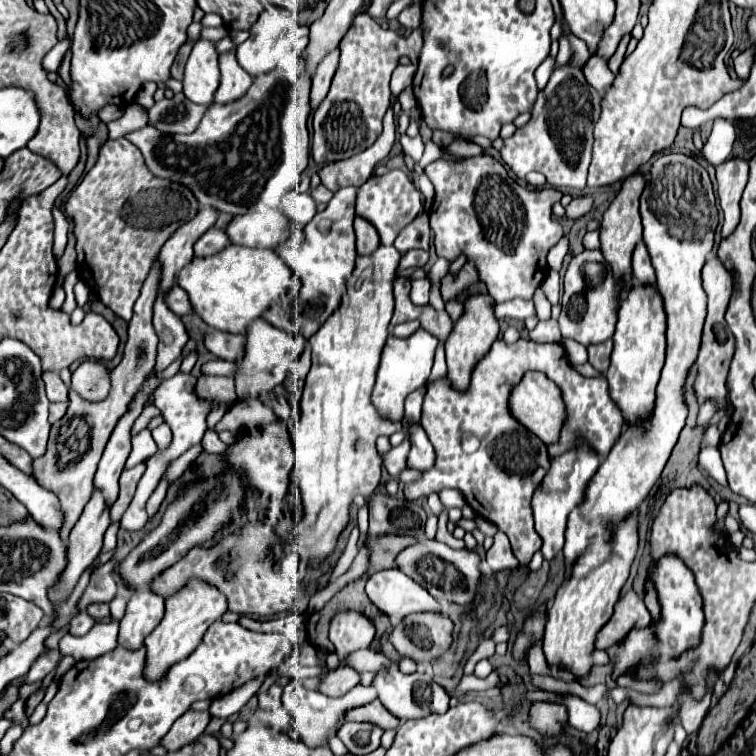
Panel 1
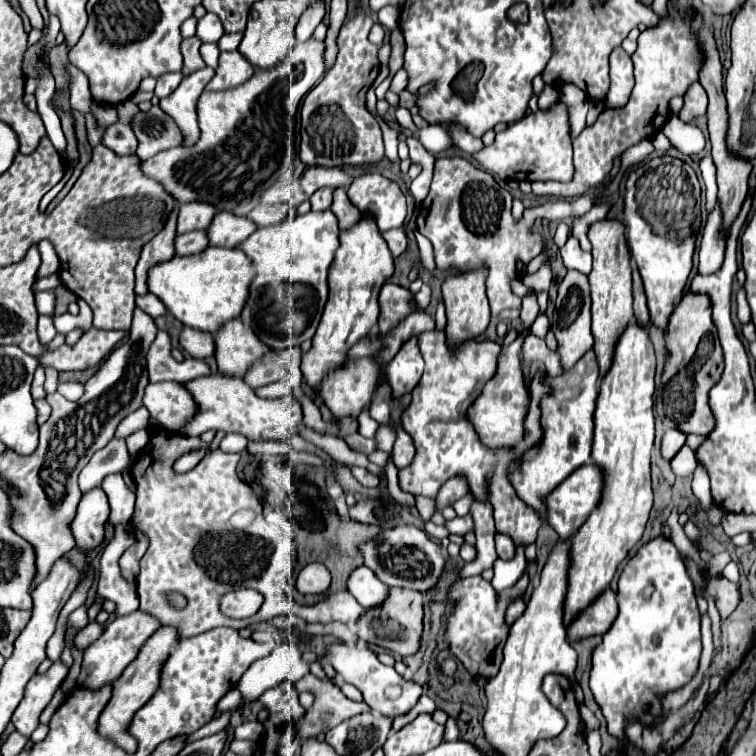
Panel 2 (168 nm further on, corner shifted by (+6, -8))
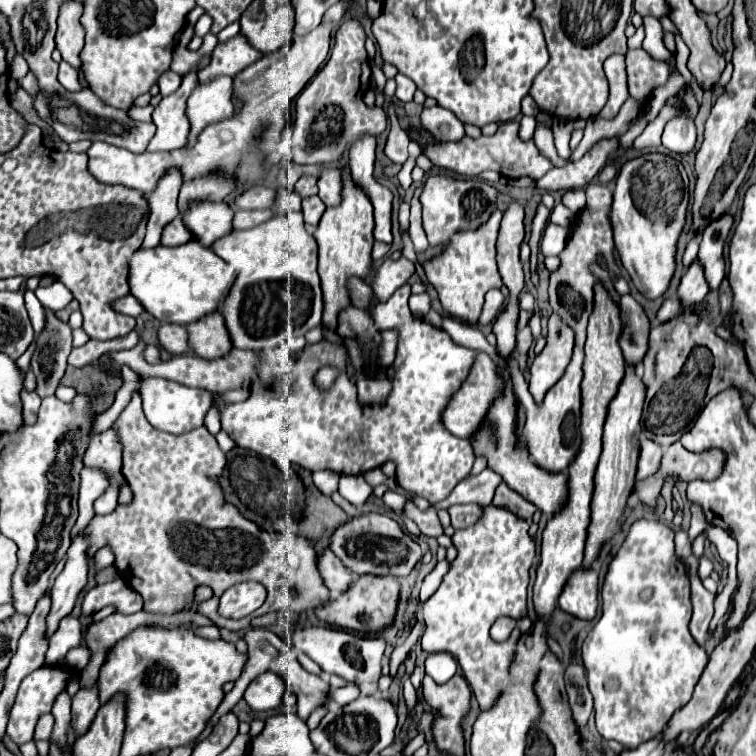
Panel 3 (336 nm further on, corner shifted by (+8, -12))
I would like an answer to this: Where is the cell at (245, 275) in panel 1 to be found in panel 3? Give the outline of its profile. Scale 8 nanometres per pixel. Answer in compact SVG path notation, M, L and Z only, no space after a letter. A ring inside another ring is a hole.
M190 240L176 248L152 248L138 250L130 260L130 294L140 300L146 312L160 322L170 324L192 324L212 312L220 312L230 286L234 284L236 270L216 256L210 248Z

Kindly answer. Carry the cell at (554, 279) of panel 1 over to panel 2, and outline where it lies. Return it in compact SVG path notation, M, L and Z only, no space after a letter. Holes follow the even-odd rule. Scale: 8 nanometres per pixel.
M542 264L536 274L532 274L530 278L522 278L522 282L524 282L526 286L534 288L536 292L538 292L538 290L548 290L548 288L550 288L550 282L552 282L550 266L548 266L548 264Z

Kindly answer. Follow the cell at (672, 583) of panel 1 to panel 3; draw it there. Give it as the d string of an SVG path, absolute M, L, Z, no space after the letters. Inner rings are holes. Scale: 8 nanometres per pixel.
M638 520L632 524L626 542L612 560L602 586L602 614L582 646L582 662L588 688L594 696L596 728L604 740L616 740L626 748L654 738L664 730L674 712L684 708L700 680L708 654L692 640L688 622L692 616L690 582L686 566L674 554L674 532L660 520Z

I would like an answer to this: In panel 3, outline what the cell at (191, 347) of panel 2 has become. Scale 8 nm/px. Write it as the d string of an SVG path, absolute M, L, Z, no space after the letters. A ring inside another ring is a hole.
M162 324L158 330L160 344L170 352L170 354L188 354L192 352L190 342L188 342L188 332L184 326L174 326L174 324Z

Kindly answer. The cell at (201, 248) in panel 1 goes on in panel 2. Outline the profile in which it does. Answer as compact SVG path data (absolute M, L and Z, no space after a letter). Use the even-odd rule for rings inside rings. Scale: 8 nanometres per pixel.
M186 232L182 236L176 236L174 248L178 256L188 256L188 254L198 254L208 246L206 232Z

